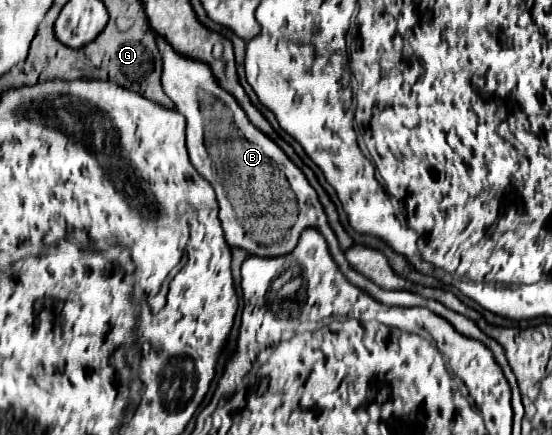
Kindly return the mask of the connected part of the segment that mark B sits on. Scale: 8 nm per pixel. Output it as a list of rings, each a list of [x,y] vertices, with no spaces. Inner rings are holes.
[[[156,37],[156,41],[164,59],[164,73],[162,73],[164,91],[176,103],[176,111],[184,115],[186,119],[186,147],[188,147],[190,161],[196,167],[196,171],[204,179],[208,179],[216,191],[216,199],[220,205],[220,221],[226,233],[226,241],[232,247],[244,249],[248,255],[254,255],[254,257],[282,257],[292,253],[304,229],[308,227],[318,229],[324,235],[336,265],[340,267],[340,271],[352,285],[366,291],[370,297],[374,297],[382,305],[426,307],[434,311],[436,315],[446,317],[446,321],[460,335],[484,343],[492,351],[496,363],[502,367],[504,377],[510,377],[512,371],[504,357],[504,349],[498,343],[494,343],[494,339],[486,337],[476,327],[474,321],[462,317],[460,313],[454,313],[452,309],[444,307],[438,301],[424,299],[416,293],[378,289],[378,285],[374,285],[372,281],[356,273],[348,265],[342,249],[338,247],[336,235],[326,221],[326,213],[318,201],[318,195],[310,187],[302,171],[284,155],[284,151],[274,141],[270,141],[264,133],[260,133],[258,129],[254,129],[254,125],[250,125],[248,117],[238,107],[236,99],[228,91],[218,87],[218,83],[214,81],[214,75],[210,73],[210,69],[206,69],[206,65],[202,65],[202,61],[186,61],[186,57],[178,57],[178,53],[174,53],[174,49],[170,49],[170,45],[162,41],[162,37]],[[226,123],[236,125],[238,139],[226,137],[222,129],[226,127]]]

